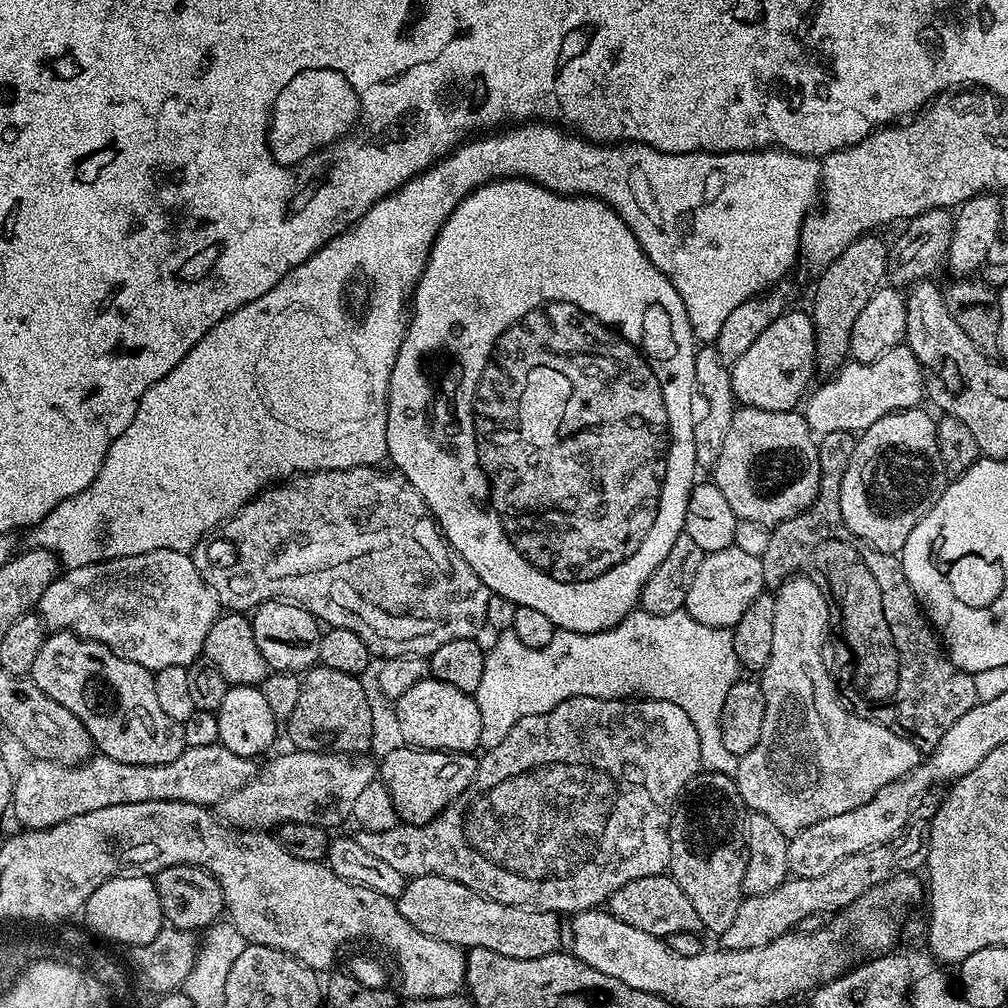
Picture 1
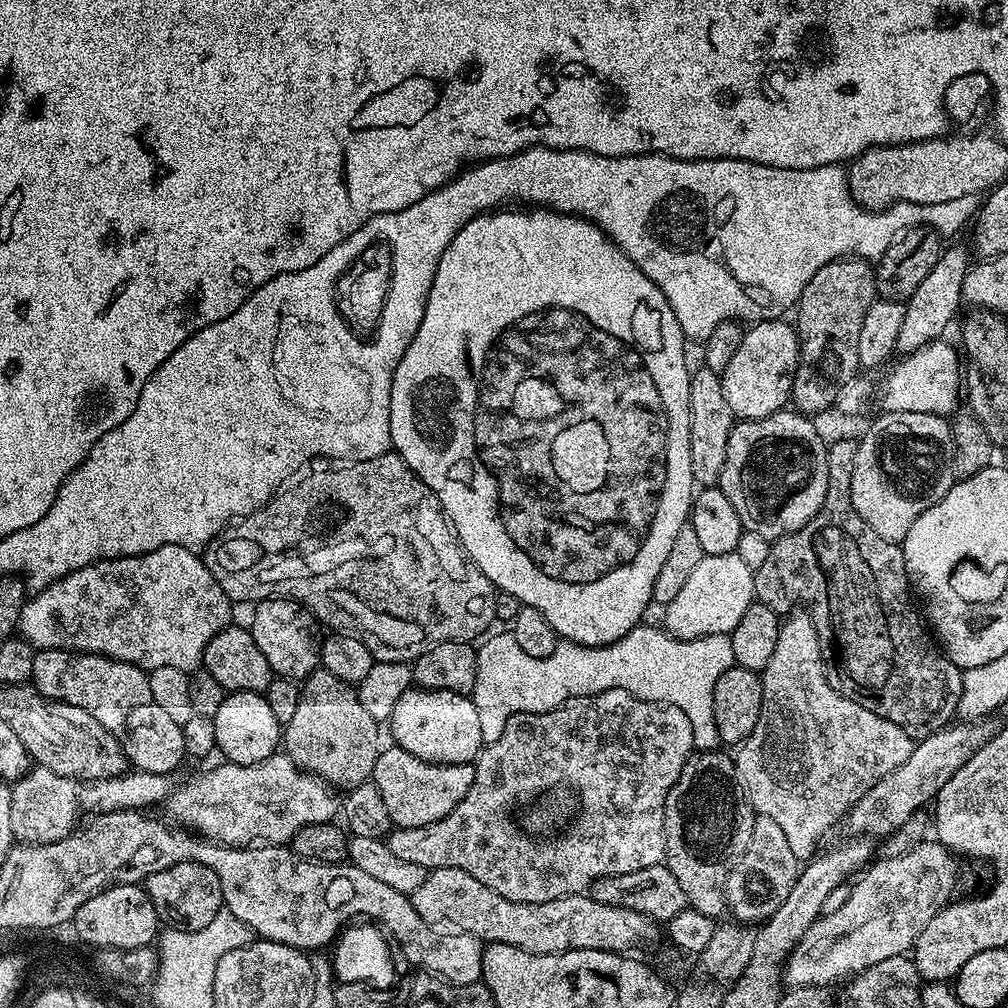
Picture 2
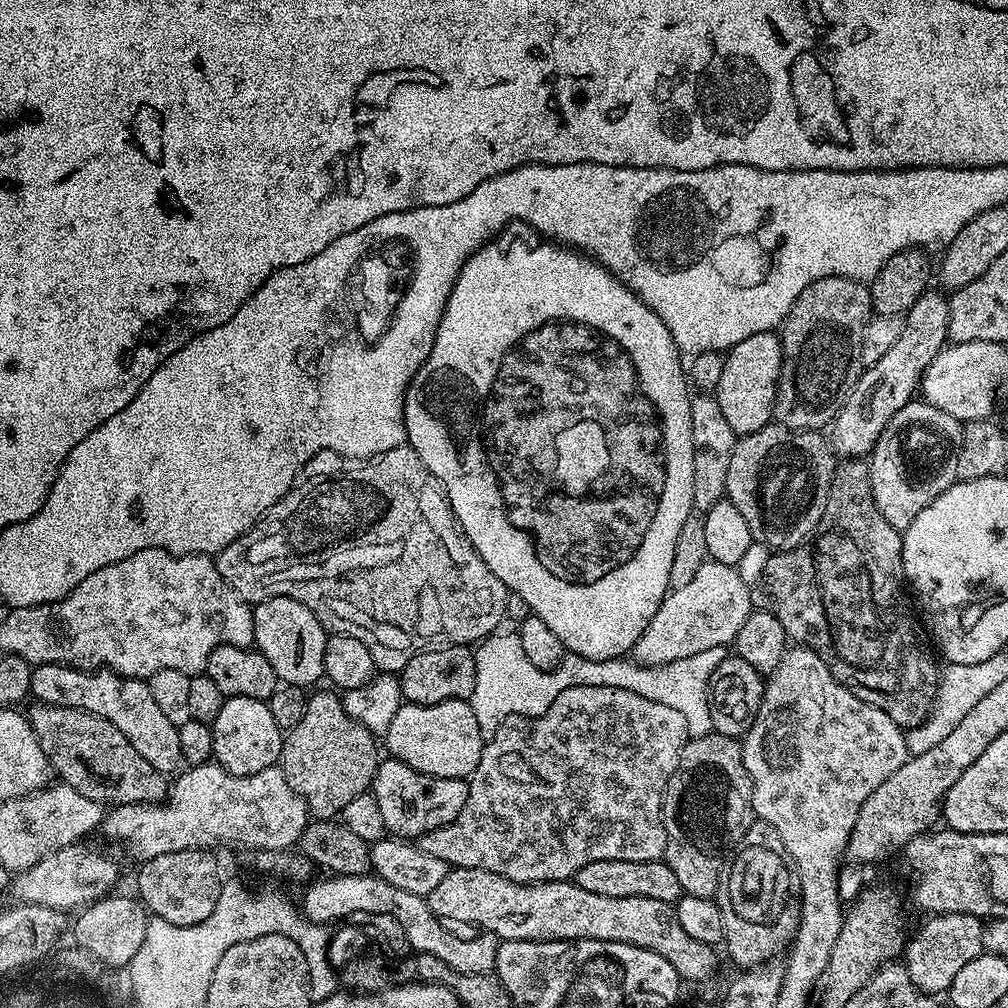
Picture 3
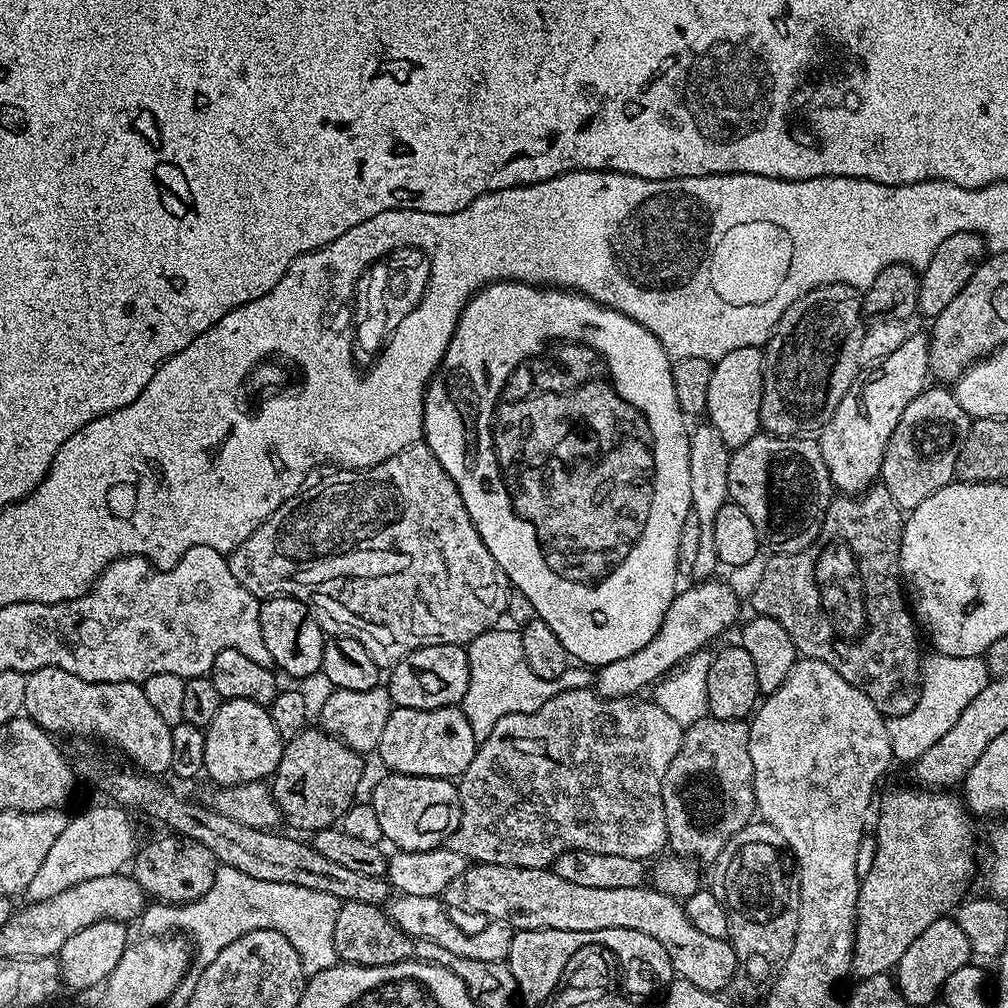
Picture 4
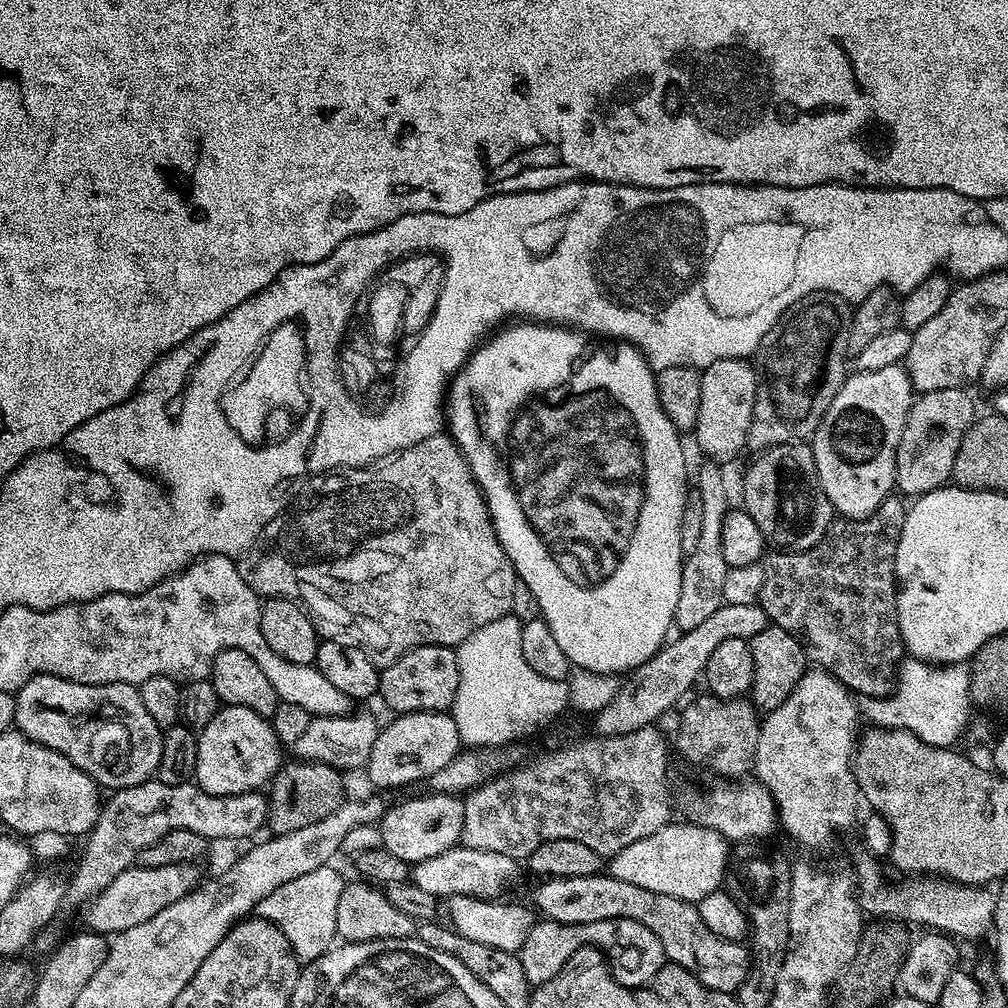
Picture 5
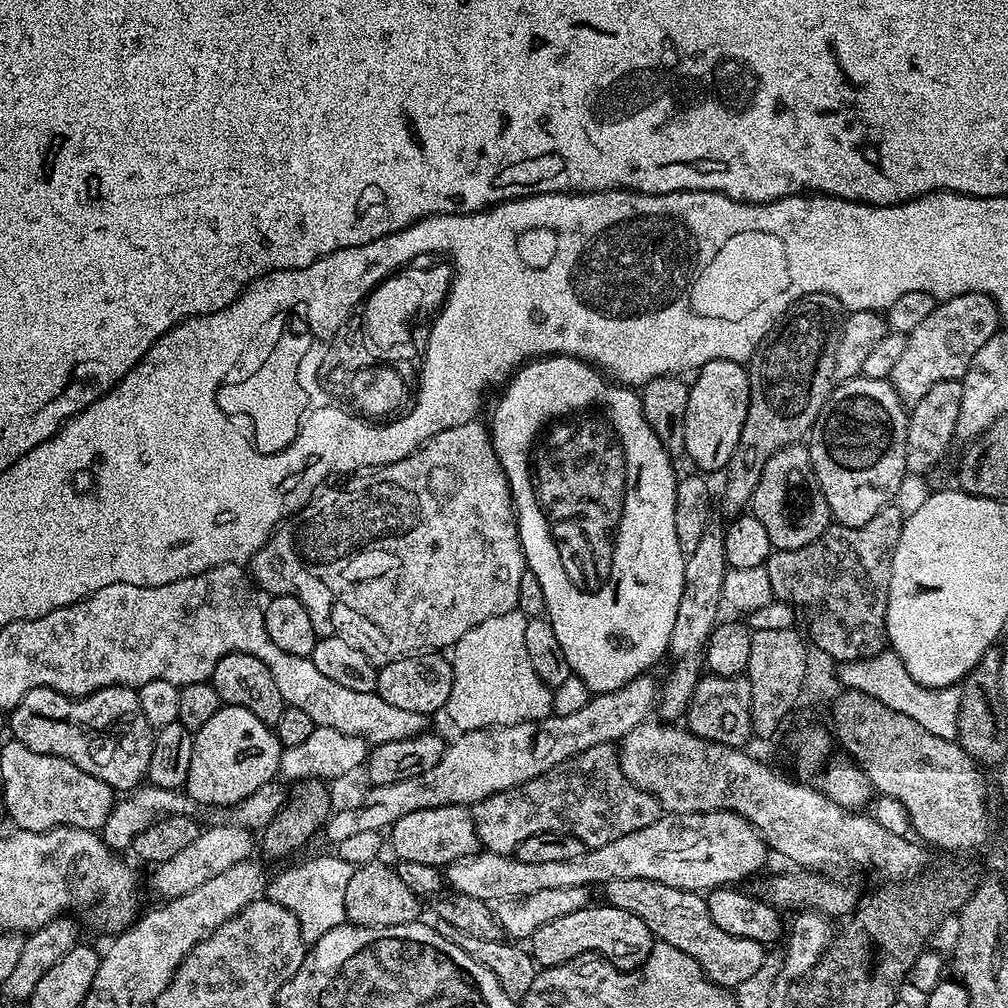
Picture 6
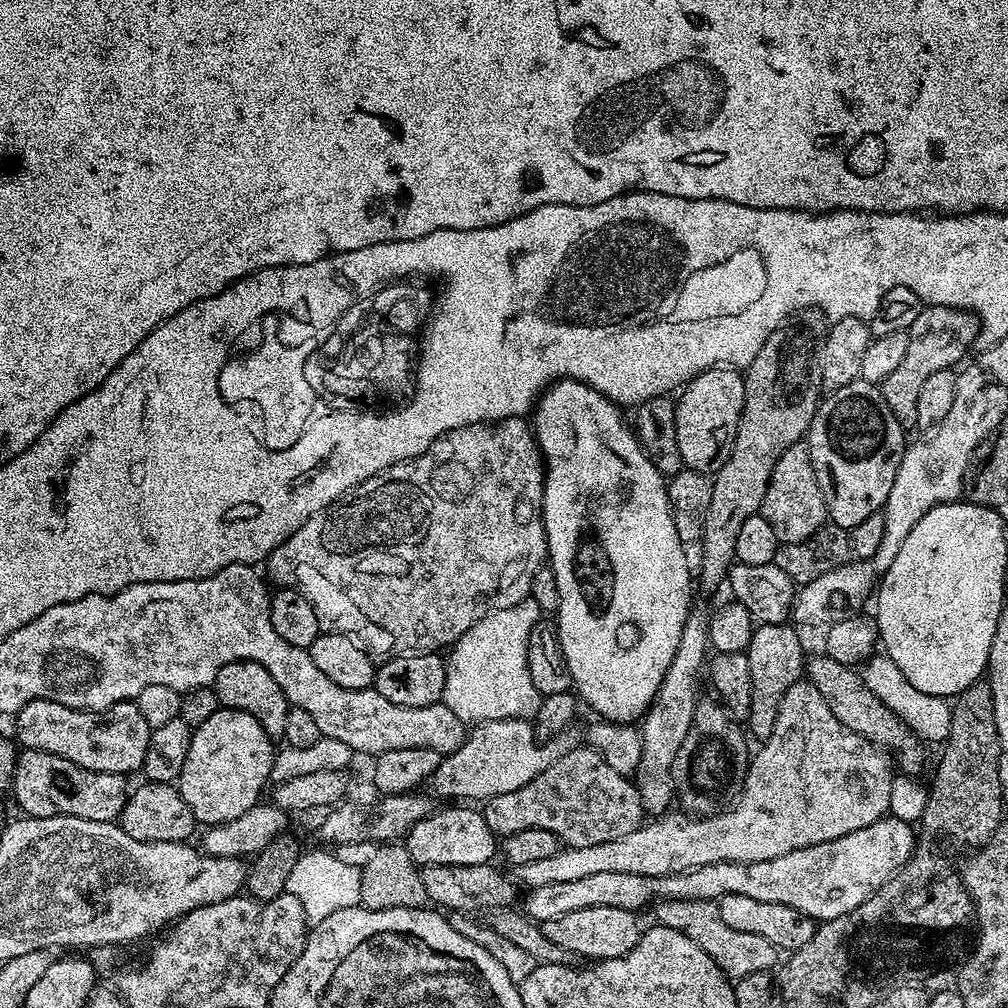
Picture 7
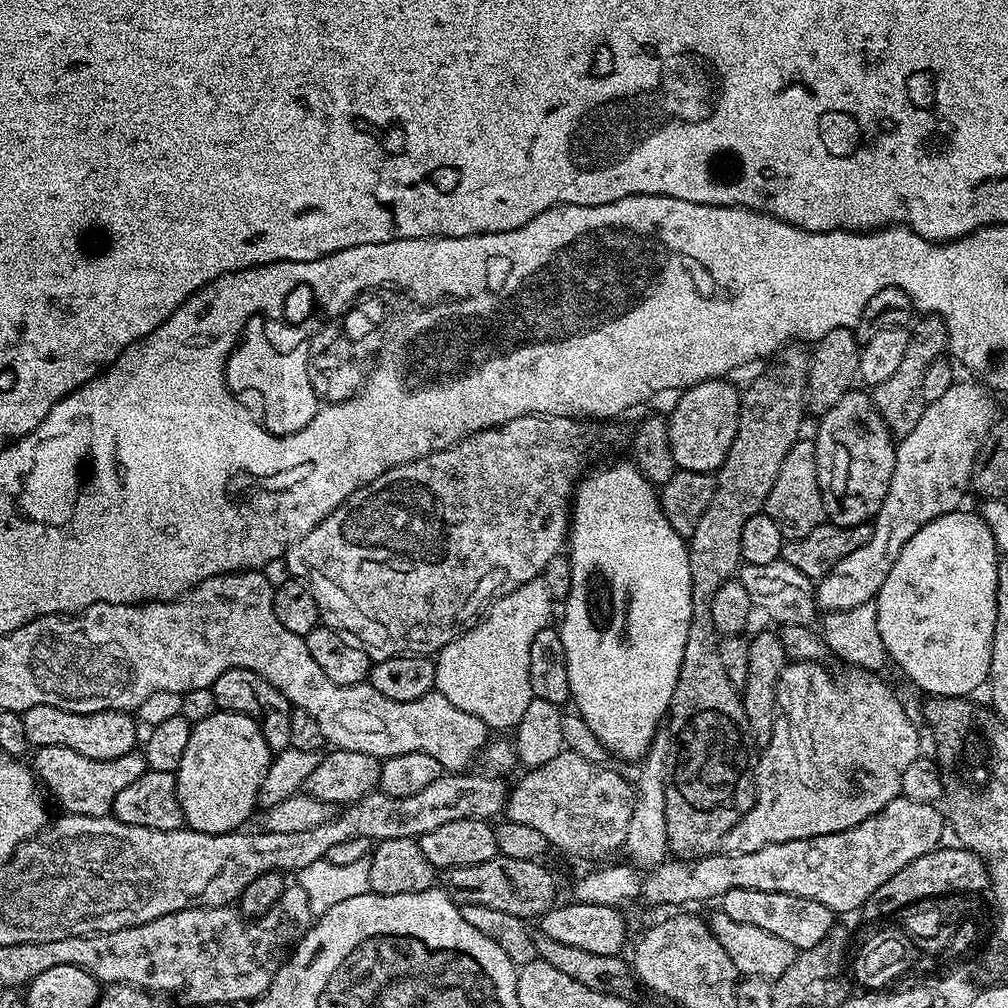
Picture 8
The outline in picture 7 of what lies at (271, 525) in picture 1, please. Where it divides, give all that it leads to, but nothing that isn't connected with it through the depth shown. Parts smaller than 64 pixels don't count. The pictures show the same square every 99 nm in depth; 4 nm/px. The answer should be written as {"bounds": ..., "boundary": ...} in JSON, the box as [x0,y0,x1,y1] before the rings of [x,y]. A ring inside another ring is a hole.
{"bounds":[266,416,548,658],"boundary":[[[511,416],[508,420],[499,421],[497,424],[489,422],[462,426],[458,430],[450,430],[445,436],[438,437],[422,455],[415,456],[412,460],[403,460],[401,464],[389,464],[385,472],[377,472],[369,480],[361,481],[357,485],[356,492],[360,496],[303,521],[283,544],[277,544],[266,561],[269,572],[267,575],[269,577],[272,575],[277,580],[275,582],[277,585],[297,588],[303,596],[310,598],[310,606],[314,606],[314,614],[318,618],[321,632],[342,634],[373,658],[391,658],[447,649],[455,644],[458,638],[462,638],[462,634],[466,634],[466,630],[470,630],[470,626],[478,623],[486,613],[506,610],[518,602],[529,599],[534,574],[548,556],[542,511],[546,465],[536,443],[533,425],[529,421],[527,424],[526,421],[527,419]]]}

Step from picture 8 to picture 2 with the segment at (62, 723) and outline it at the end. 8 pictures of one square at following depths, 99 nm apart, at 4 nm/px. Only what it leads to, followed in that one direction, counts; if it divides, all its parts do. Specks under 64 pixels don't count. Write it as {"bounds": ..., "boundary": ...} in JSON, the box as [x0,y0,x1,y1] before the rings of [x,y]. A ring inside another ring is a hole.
{"bounds":[31,648,186,774],"boundary":[[[41,648],[34,658],[31,683],[46,698],[57,700],[70,706],[86,710],[93,718],[98,718],[122,746],[129,765],[137,772],[150,774],[172,774],[183,760],[186,760],[182,726],[173,722],[150,695],[148,672],[143,668],[112,660],[108,656],[95,656],[92,652],[68,652],[65,648]]]}

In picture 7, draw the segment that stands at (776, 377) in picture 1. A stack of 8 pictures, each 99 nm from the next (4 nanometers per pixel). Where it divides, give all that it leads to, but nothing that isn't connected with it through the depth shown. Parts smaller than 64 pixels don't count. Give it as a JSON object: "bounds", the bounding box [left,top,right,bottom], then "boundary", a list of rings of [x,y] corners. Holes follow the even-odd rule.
{"bounds":[674,366,744,474],"boundary":[[[723,366],[706,370],[684,385],[674,403],[678,451],[682,454],[685,468],[705,474],[716,473],[730,458],[734,438],[738,434],[738,422],[744,409],[743,375],[737,369]]]}

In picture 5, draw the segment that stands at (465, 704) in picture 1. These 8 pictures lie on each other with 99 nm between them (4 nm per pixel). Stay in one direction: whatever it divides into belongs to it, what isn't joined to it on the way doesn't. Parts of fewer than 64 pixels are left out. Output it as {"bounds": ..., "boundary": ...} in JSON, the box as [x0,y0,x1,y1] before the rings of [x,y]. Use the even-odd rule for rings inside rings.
{"bounds":[366,711,462,788],"boundary":[[[447,711],[406,712],[392,719],[396,720],[385,723],[374,738],[374,750],[370,750],[366,765],[369,782],[380,788],[400,788],[415,780],[427,782],[462,750],[458,726]]]}

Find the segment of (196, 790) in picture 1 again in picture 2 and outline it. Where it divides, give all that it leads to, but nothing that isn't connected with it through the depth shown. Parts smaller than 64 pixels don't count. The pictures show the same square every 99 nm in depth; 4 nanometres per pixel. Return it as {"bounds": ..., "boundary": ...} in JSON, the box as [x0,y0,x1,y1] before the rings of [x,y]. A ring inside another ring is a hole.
{"bounds":[10,767,174,844],"boundary":[[[33,767],[11,785],[10,826],[13,837],[21,844],[53,844],[77,831],[80,816],[87,817],[91,808],[96,814],[131,808],[151,809],[151,804],[161,805],[167,801],[174,787],[172,779],[169,774],[133,771],[92,783],[71,780],[62,774],[54,774],[54,770],[49,768]]]}

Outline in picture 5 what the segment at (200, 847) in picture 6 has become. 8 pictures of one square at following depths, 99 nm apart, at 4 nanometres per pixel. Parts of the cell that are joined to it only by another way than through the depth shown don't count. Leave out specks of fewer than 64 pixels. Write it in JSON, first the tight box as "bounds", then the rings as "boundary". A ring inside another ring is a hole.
{"bounds":[84,862,201,934],"boundary":[[[196,862],[186,864],[171,864],[170,866],[154,866],[153,868],[141,868],[133,866],[122,870],[106,886],[104,890],[92,897],[86,905],[84,920],[89,929],[101,934],[115,934],[122,930],[130,930],[130,926],[139,926],[140,923],[154,918],[154,914],[159,914],[166,910],[166,906],[178,902],[186,893],[192,891],[201,883],[201,865]]]}

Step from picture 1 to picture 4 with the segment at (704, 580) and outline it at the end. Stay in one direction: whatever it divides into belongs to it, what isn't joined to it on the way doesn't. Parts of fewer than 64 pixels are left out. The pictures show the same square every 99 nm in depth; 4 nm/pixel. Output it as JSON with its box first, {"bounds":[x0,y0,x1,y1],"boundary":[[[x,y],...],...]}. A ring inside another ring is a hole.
{"bounds":[594,578,741,698],"boundary":[[[709,578],[703,582],[693,583],[693,588],[677,591],[672,599],[668,613],[664,615],[662,626],[638,654],[610,662],[595,669],[594,691],[606,698],[636,696],[644,687],[655,685],[669,672],[681,667],[688,657],[695,652],[707,649],[711,640],[716,640],[736,620],[740,612],[741,597],[723,579]]]}

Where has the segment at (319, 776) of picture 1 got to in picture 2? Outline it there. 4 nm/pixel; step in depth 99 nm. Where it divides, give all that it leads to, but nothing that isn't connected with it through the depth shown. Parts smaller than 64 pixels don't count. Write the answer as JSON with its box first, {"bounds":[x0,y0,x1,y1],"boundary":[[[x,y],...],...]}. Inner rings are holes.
{"bounds":[166,754,342,846],"boundary":[[[277,754],[257,764],[229,764],[220,762],[217,768],[188,780],[184,785],[173,787],[169,794],[166,813],[169,821],[189,829],[206,840],[229,846],[263,846],[266,844],[287,845],[302,830],[302,826],[331,824],[337,819],[342,804],[337,793],[323,780],[304,772],[290,757]]]}

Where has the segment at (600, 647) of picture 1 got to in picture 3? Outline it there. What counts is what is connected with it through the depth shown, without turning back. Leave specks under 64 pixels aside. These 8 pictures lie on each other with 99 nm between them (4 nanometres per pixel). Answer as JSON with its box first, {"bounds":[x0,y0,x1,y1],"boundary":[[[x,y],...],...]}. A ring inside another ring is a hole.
{"bounds":[470,634,724,738],"boundary":[[[493,634],[479,641],[475,649],[476,681],[470,703],[474,718],[478,718],[480,733],[486,738],[491,738],[500,729],[507,716],[540,716],[554,698],[558,698],[562,690],[570,690],[570,686],[614,686],[630,690],[642,694],[642,698],[650,698],[650,702],[662,702],[662,706],[678,710],[678,714],[686,718],[689,737],[704,736],[713,731],[708,683],[718,662],[724,660],[724,648],[702,650],[702,654],[690,654],[690,658],[678,658],[665,664],[638,664],[632,658],[591,660],[568,654],[552,672],[543,672],[526,658],[519,635],[500,635]]]}

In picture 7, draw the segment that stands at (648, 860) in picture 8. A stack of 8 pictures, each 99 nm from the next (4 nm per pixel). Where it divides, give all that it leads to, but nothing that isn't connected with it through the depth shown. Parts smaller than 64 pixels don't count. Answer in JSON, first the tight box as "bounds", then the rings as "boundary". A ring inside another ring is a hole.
{"bounds":[634,607,710,818],"boundary":[[[693,607],[689,611],[686,626],[682,626],[682,638],[678,638],[678,650],[674,650],[674,658],[662,678],[662,686],[658,686],[652,704],[639,725],[640,761],[634,783],[642,798],[645,813],[652,818],[665,815],[674,804],[672,763],[678,754],[678,746],[682,746],[682,738],[686,738],[686,730],[690,730],[698,703],[696,691],[700,688],[700,680],[702,684],[702,673],[710,656],[709,615],[709,609]]]}

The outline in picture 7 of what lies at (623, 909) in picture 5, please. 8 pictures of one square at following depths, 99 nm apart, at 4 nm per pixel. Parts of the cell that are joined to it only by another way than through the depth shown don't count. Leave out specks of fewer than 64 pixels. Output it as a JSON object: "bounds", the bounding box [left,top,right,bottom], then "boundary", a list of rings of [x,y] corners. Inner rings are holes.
{"bounds":[654,900,778,978],"boundary":[[[661,900],[655,905],[654,911],[655,923],[670,926],[670,930],[678,930],[686,934],[686,938],[698,942],[698,946],[702,946],[702,950],[714,958],[714,962],[729,978],[772,972],[777,967],[778,949],[758,934],[746,934],[743,930],[726,926],[718,914],[718,906],[711,900]]]}

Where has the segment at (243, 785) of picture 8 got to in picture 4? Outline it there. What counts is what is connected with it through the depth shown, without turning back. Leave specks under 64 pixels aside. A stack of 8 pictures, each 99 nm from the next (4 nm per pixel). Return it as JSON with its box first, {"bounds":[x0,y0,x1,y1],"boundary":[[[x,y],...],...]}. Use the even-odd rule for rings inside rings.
{"bounds":[203,700,286,788],"boundary":[[[249,700],[223,701],[218,714],[214,714],[214,722],[204,729],[204,741],[206,756],[203,775],[209,776],[213,785],[221,788],[267,781],[275,773],[286,743],[278,730],[274,730],[267,707]]]}

